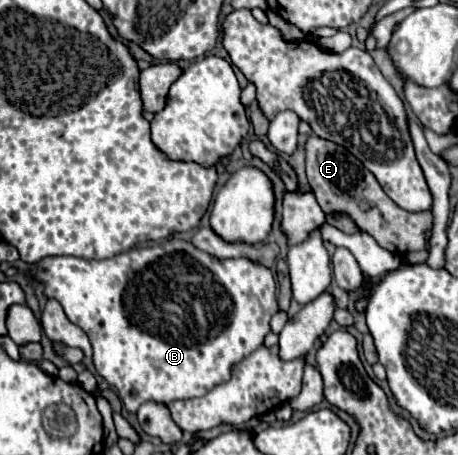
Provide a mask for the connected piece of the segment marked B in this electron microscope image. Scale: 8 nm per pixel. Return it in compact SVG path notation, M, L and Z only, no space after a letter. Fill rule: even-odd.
M173 240L173 252L167 252L165 246L157 244L157 246L147 246L147 248L133 248L129 252L123 252L123 254L107 258L107 260L85 260L85 258L75 258L75 256L49 256L49 258L43 258L35 264L33 278L45 286L43 294L47 298L55 298L63 306L65 316L89 336L89 342L93 346L93 362L95 362L97 374L109 386L113 386L117 390L117 394L123 402L123 408L131 414L135 414L143 402L155 400L155 402L169 404L173 400L205 396L217 384L227 382L231 378L233 366L239 364L243 358L247 358L253 350L257 350L263 344L263 338L269 332L269 320L279 310L277 286L275 286L271 270L263 270L263 266L255 266L253 262L247 262L247 258L219 260L219 258L195 248L187 240ZM131 390L135 390L137 396L131 396Z

